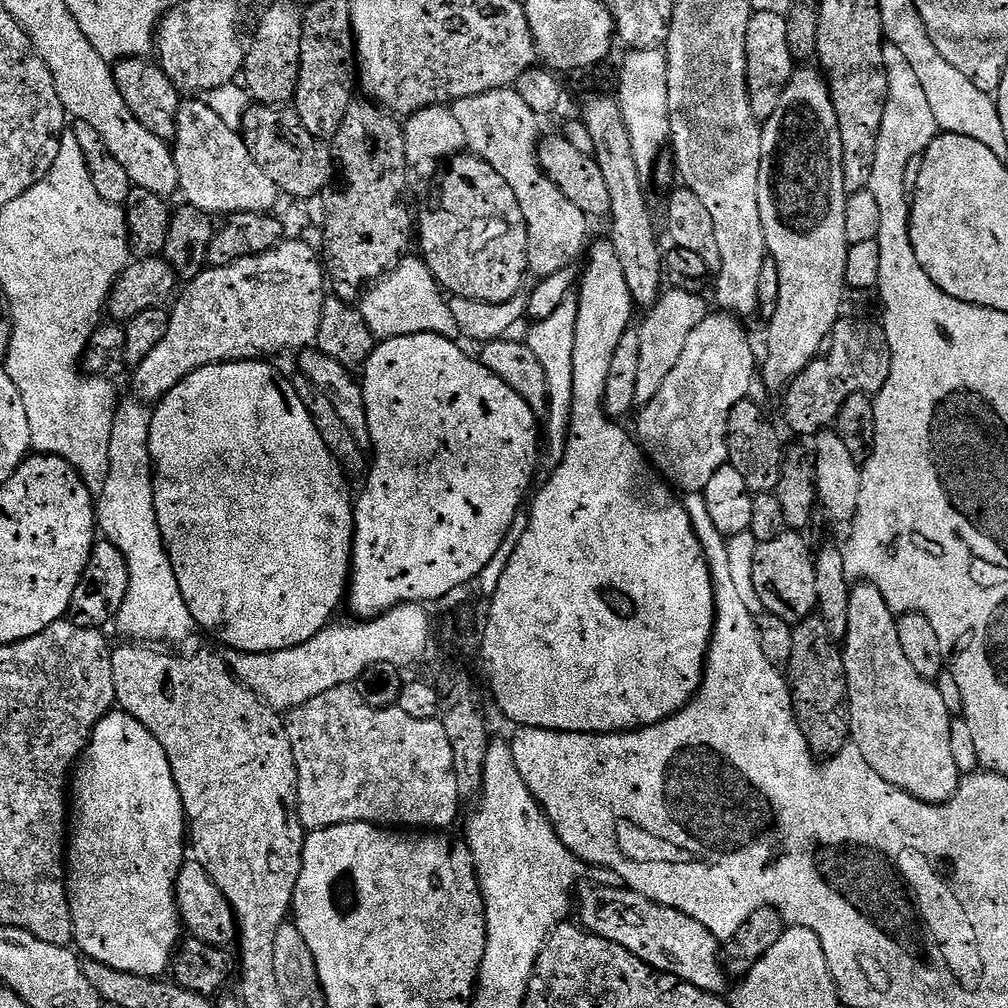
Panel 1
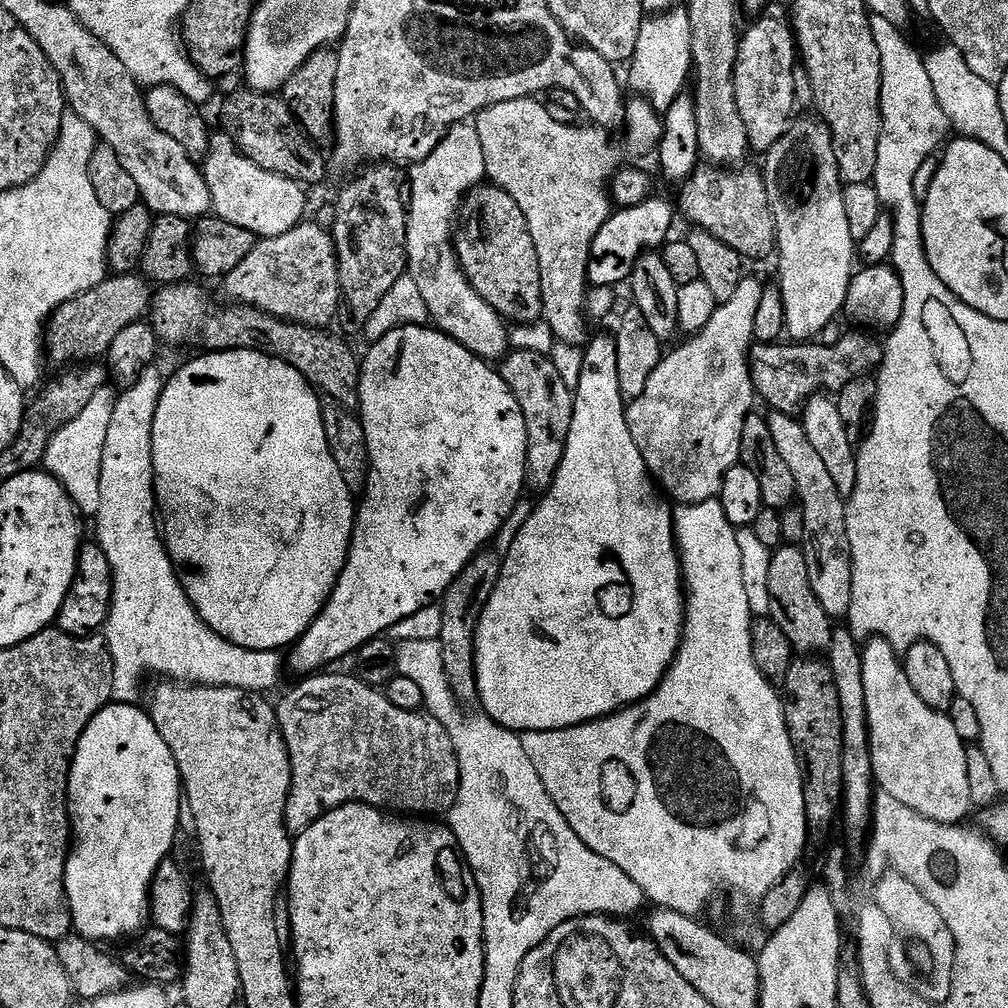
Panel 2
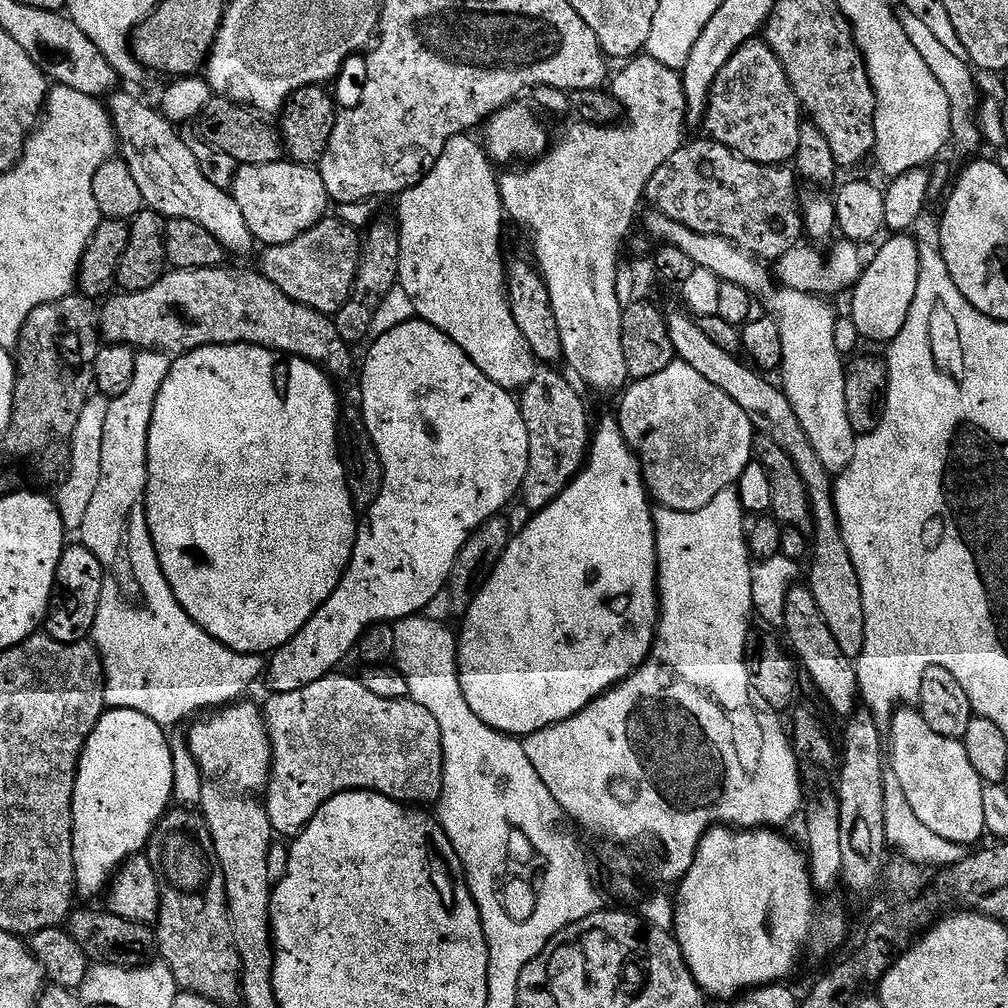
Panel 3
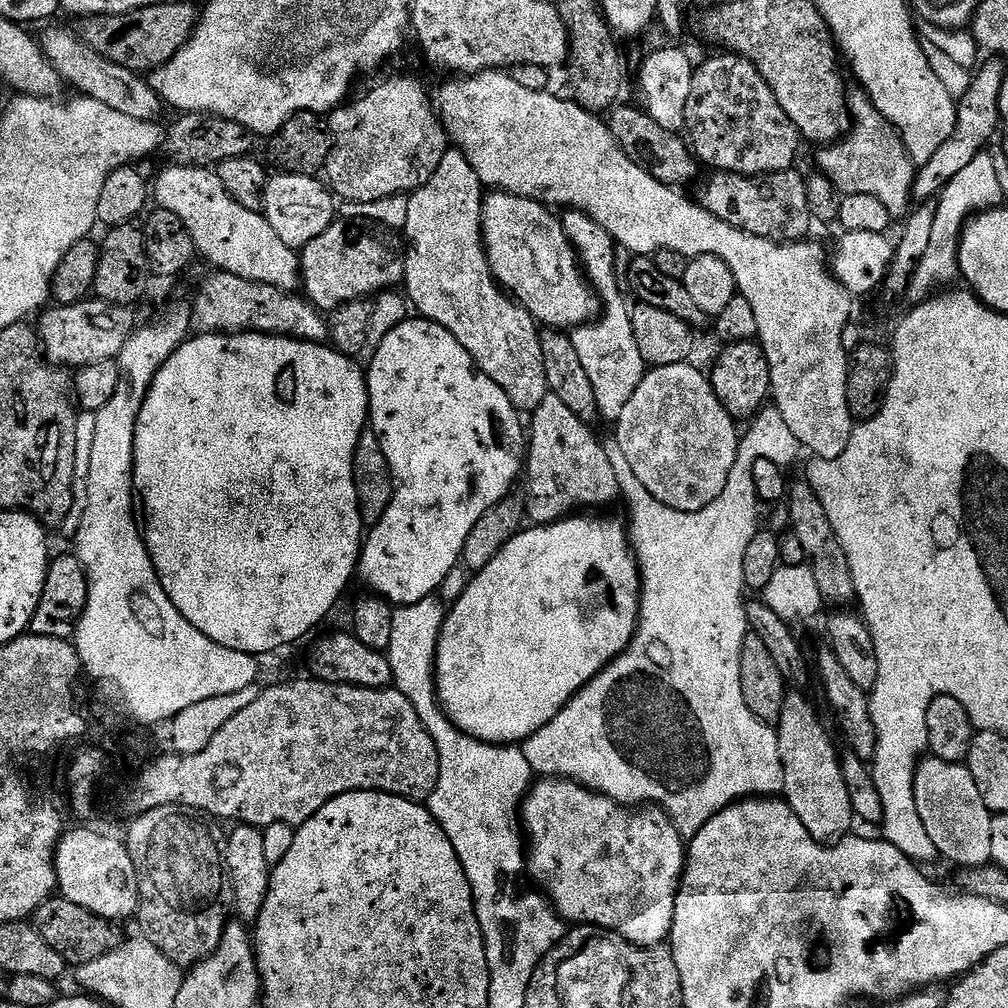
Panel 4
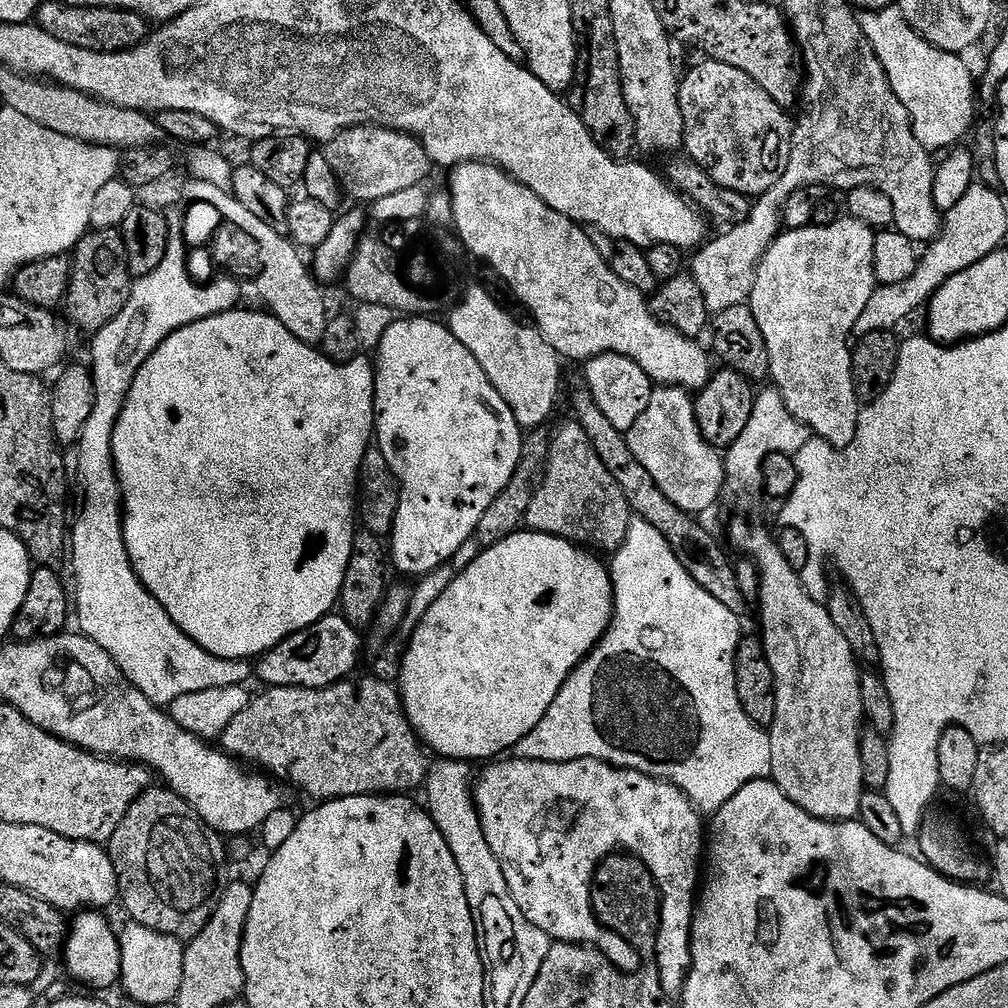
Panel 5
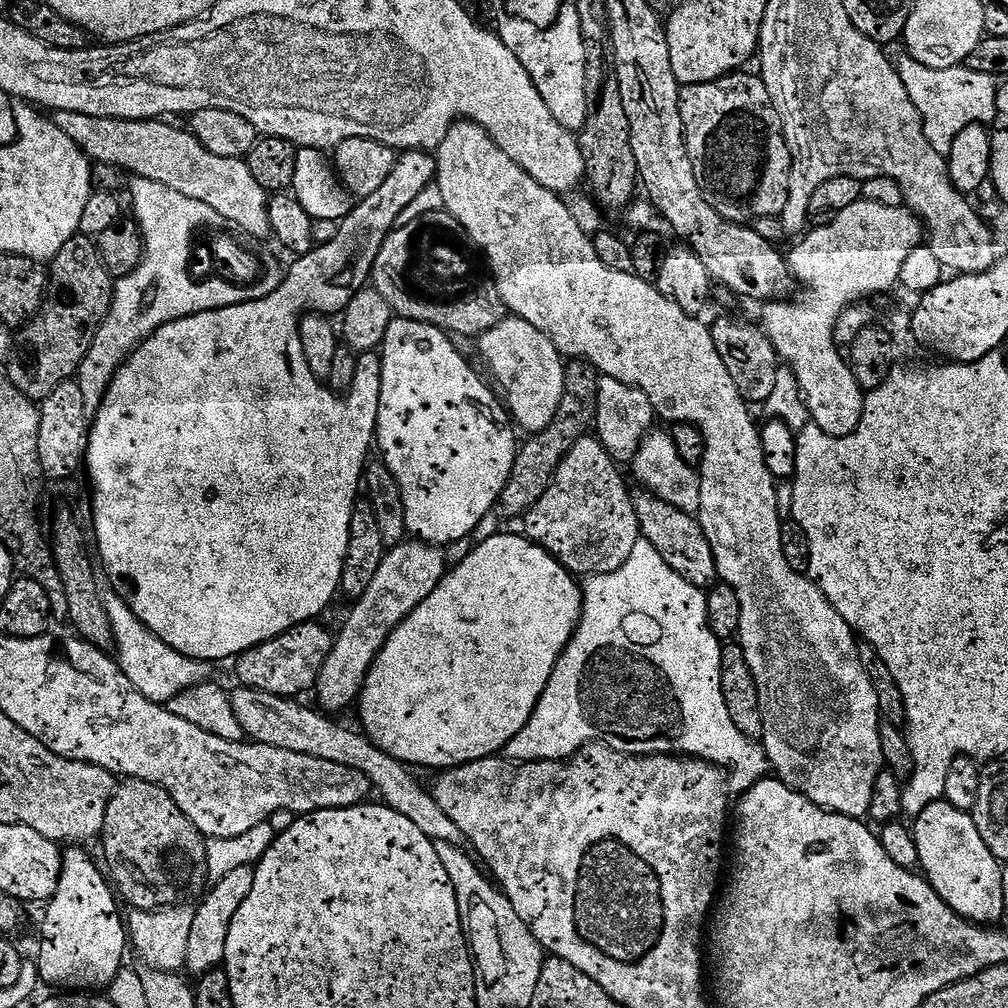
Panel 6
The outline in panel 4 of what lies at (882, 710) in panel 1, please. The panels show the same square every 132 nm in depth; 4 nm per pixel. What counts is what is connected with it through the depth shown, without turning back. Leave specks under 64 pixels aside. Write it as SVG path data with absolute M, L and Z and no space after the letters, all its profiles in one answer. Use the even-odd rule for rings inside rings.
M933 756L921 759L915 774L915 801L922 826L942 858L967 869L991 863L990 822L994 814L983 801L967 765L948 763Z

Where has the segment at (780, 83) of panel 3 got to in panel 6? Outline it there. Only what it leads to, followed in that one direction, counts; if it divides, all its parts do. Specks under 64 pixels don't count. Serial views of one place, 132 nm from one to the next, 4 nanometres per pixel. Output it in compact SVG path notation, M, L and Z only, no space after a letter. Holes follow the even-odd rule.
M737 70L731 76L723 76L714 82L702 82L701 84L685 84L680 89L680 113L682 114L682 126L686 146L690 154L690 162L694 162L694 178L698 178L698 190L702 192L706 202L722 216L735 224L747 225L760 216L775 216L783 212L788 201L788 187L792 181L792 155L788 149L788 143L784 137L784 127L780 121L778 110L766 90L763 80L759 75L748 73L748 70Z

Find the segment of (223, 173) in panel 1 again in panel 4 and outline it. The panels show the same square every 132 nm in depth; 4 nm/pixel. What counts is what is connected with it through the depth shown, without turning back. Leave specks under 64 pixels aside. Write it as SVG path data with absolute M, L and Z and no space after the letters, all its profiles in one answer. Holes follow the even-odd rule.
M289 172L272 175L267 177L264 185L262 214L270 222L270 226L274 226L274 234L278 234L278 238L282 238L286 246L303 250L337 219L337 201L327 183L316 176L295 176Z

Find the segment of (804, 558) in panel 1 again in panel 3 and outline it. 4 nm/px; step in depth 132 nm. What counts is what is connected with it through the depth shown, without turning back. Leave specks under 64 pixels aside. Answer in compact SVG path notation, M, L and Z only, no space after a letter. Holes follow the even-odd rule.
M806 586L792 588L791 595L787 599L782 632L786 637L787 647L798 661L803 675L805 672L812 679L813 686L820 691L820 696L828 703L829 710L841 718L855 714L860 700L856 665L850 658L846 658L846 654L842 654L834 634L830 634L829 628L826 627L822 610L818 610L818 602L814 602L814 594Z

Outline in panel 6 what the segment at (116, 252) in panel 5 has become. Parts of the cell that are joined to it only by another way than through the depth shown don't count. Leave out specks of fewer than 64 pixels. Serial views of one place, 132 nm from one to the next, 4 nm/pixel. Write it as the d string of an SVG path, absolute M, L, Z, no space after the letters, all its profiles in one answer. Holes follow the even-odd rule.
M72 236L58 250L47 273L46 299L40 311L15 333L6 361L8 380L33 402L45 400L63 380L71 380L79 373L94 334L98 334L100 323L110 310L114 287L114 278L104 269L91 236Z

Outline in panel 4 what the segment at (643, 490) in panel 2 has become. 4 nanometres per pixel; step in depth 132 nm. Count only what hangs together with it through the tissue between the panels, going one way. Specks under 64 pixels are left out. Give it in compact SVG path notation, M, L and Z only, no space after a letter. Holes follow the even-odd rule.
M573 514L566 520L556 520L553 524L541 524L532 529L521 531L510 542L506 542L506 546L502 546L498 558L494 558L494 562L490 562L490 566L486 566L482 571L475 573L475 575L469 579L468 585L466 586L466 594L462 594L462 598L458 598L455 604L447 609L444 625L440 631L438 650L436 651L436 695L440 697L440 704L444 707L444 712L447 716L449 716L467 736L472 736L474 739L481 740L487 744L519 745L521 742L531 738L538 730L542 730L542 726L546 726L552 721L611 660L618 658L630 646L630 642L636 633L636 628L640 624L640 569L636 567L636 557L633 556L632 546L628 542L628 529L625 521L623 519L615 520L612 516L600 515L604 514Z

